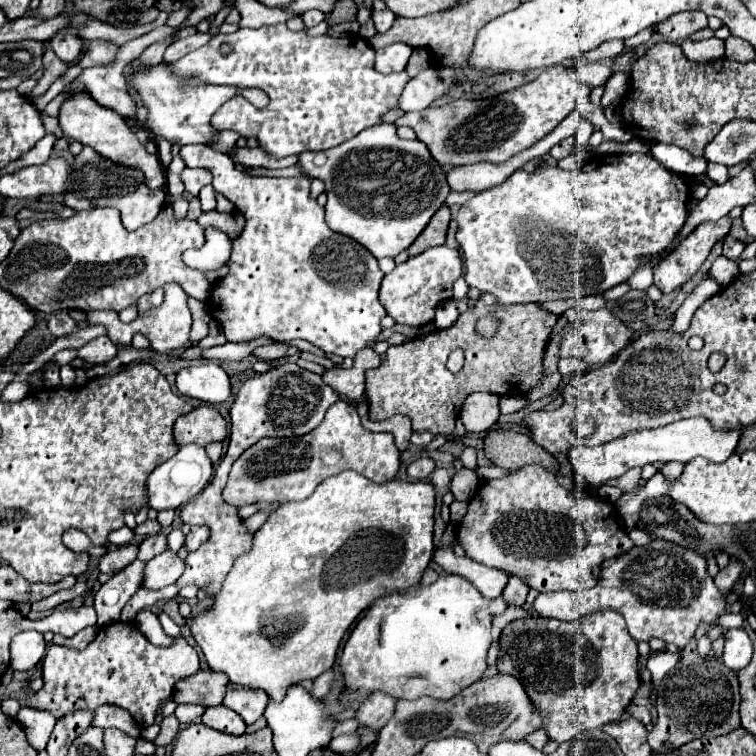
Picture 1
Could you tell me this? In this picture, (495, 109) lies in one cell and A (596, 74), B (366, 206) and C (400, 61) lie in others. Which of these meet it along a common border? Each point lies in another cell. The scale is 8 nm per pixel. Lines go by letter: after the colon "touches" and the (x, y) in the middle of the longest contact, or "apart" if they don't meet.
A: touches (586, 86)
B: touches (431, 154)
C: apart

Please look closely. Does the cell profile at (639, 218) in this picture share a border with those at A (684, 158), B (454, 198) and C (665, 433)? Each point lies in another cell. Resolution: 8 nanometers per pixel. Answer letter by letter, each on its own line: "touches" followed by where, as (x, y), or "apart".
A: touches (664, 165)
B: touches (468, 200)
C: apart

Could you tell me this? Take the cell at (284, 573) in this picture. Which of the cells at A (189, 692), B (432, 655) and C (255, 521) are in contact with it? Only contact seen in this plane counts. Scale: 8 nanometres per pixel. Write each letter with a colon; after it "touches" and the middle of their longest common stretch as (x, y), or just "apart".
A: touches (221, 671)
B: touches (354, 624)
C: touches (264, 522)

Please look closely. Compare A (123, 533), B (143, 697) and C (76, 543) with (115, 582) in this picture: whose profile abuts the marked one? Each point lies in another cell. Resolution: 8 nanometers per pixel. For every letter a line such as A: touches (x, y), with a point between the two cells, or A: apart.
A: apart
B: touches (108, 624)
C: apart

